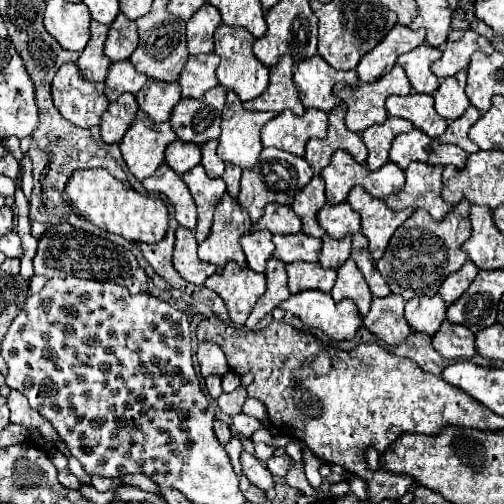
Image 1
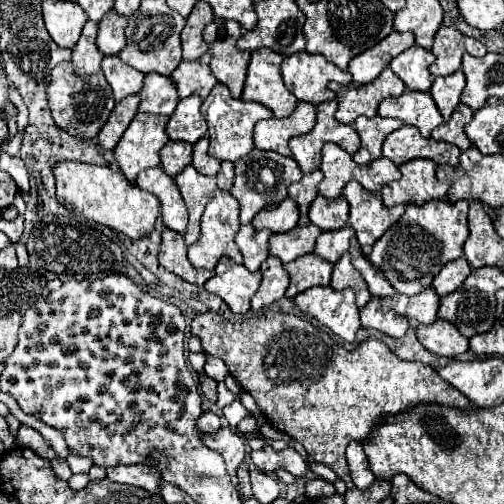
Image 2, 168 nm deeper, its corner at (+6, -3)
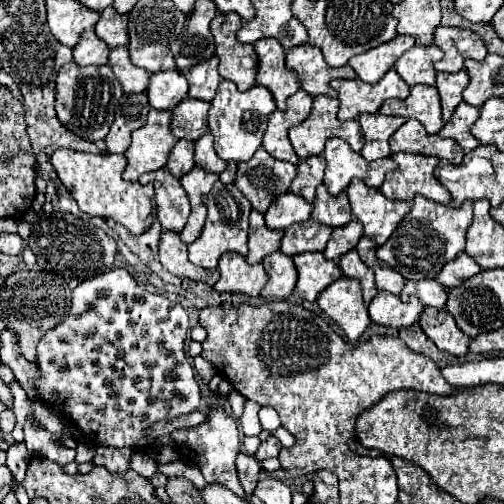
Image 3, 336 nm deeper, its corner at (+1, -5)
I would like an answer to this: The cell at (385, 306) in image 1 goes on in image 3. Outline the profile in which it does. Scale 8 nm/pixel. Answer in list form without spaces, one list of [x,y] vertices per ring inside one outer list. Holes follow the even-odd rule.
[[[383,291],[369,303],[369,317],[373,323],[399,329],[411,327],[419,319],[421,311],[423,309],[419,307],[419,303],[415,303],[415,299],[403,303],[399,297],[387,295]]]

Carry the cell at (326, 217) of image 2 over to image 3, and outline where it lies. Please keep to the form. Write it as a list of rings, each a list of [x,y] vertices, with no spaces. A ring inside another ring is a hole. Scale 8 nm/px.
[[[319,185],[311,217],[315,221],[323,223],[323,225],[329,225],[329,227],[343,227],[343,225],[347,225],[353,219],[347,195],[345,193],[331,195],[325,189],[325,185]]]

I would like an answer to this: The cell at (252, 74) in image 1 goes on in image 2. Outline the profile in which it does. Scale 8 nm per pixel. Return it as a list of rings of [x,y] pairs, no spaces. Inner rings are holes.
[[[214,19],[212,23],[206,25],[204,29],[204,41],[208,43],[212,51],[212,61],[210,61],[210,71],[212,75],[230,87],[230,93],[234,99],[242,95],[244,81],[246,81],[246,69],[250,61],[250,53],[238,51],[236,41],[240,39],[242,27],[238,21],[230,19]]]

